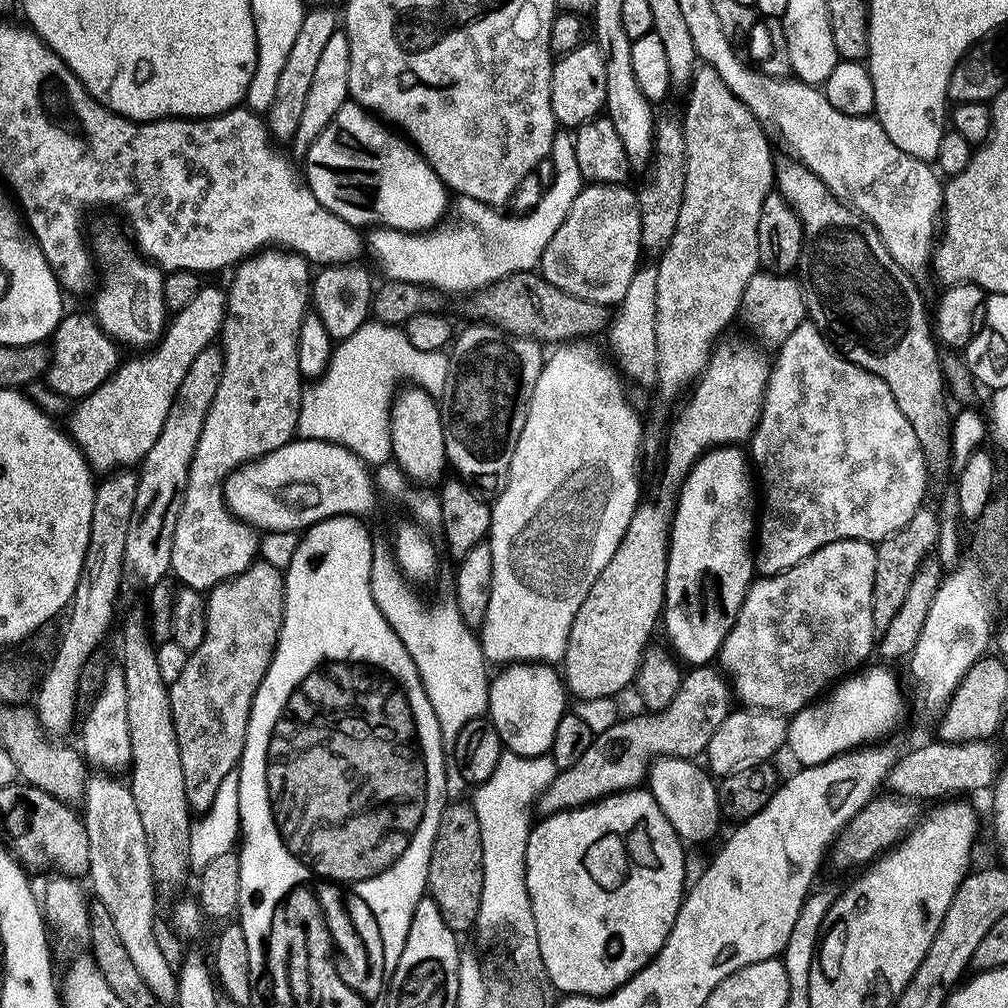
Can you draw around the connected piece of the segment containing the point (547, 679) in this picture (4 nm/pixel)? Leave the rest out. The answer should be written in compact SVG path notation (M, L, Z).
M513 662L501 667L500 672L491 677L488 685L488 709L493 726L498 730L500 740L507 751L522 756L543 756L551 753L554 742L554 730L558 730L558 722L564 716L566 705L566 685L561 673L551 664L539 662Z

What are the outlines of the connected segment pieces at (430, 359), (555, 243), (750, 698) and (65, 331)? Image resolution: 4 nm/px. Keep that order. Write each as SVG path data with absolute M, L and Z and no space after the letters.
M369 320L358 331L333 347L331 360L324 374L311 381L301 391L297 435L303 440L330 441L348 448L370 466L387 463L391 459L389 440L389 410L398 385L411 384L433 394L447 389L448 362L435 352L416 350L397 325Z
M589 183L581 188L578 198L574 198L562 226L558 226L558 234L550 238L540 259L538 272L558 290L566 291L570 295L601 302L618 302L626 294L630 278L634 278L641 263L640 256L642 257L640 203L636 200L636 192L624 184Z
M835 540L826 546L822 546L818 550L814 550L814 554L810 554L802 562L790 566L785 572L779 572L773 576L760 576L759 578L753 579L752 583L748 586L748 592L744 595L744 601L738 610L734 626L730 630L730 634L726 634L726 638L722 642L718 657L719 667L726 673L735 699L739 701L739 703L740 700L744 703L741 705L747 706L752 710L767 710L781 714L795 714L799 712L800 709L811 705L833 682L847 677L853 670L859 669L861 665L865 663L863 660L866 659L868 655L873 655L874 641L878 636L876 627L874 626L874 618L872 617L872 591L874 590L875 561L875 543L867 540Z
M76 312L65 315L50 337L50 363L46 381L60 396L69 396L79 402L102 386L121 363L121 349L115 340L102 330L96 317Z

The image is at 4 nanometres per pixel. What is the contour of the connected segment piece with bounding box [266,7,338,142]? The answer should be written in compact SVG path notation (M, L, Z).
M309 7L304 14L302 30L298 30L298 38L294 38L294 46L286 57L286 66L282 66L282 75L278 78L278 87L274 90L274 102L270 102L266 113L268 133L273 141L291 141L298 130L298 118L302 118L302 109L314 78L316 63L326 47L330 34L338 31L338 12L332 8Z

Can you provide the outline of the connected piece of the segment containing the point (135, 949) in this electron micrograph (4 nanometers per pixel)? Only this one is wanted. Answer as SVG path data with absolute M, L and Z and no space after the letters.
M96 772L85 779L84 794L82 797L82 819L87 828L88 846L88 878L91 878L91 891L95 899L102 902L113 919L114 927L117 928L118 938L126 947L126 954L130 962L137 967L138 974L146 982L151 992L156 996L159 1003L173 1003L177 994L177 971L170 968L163 957L155 939L153 922L158 917L156 911L155 880L150 870L149 848L146 842L146 834L139 817L138 806L135 805L131 787L124 781L118 781L117 777L109 773Z

